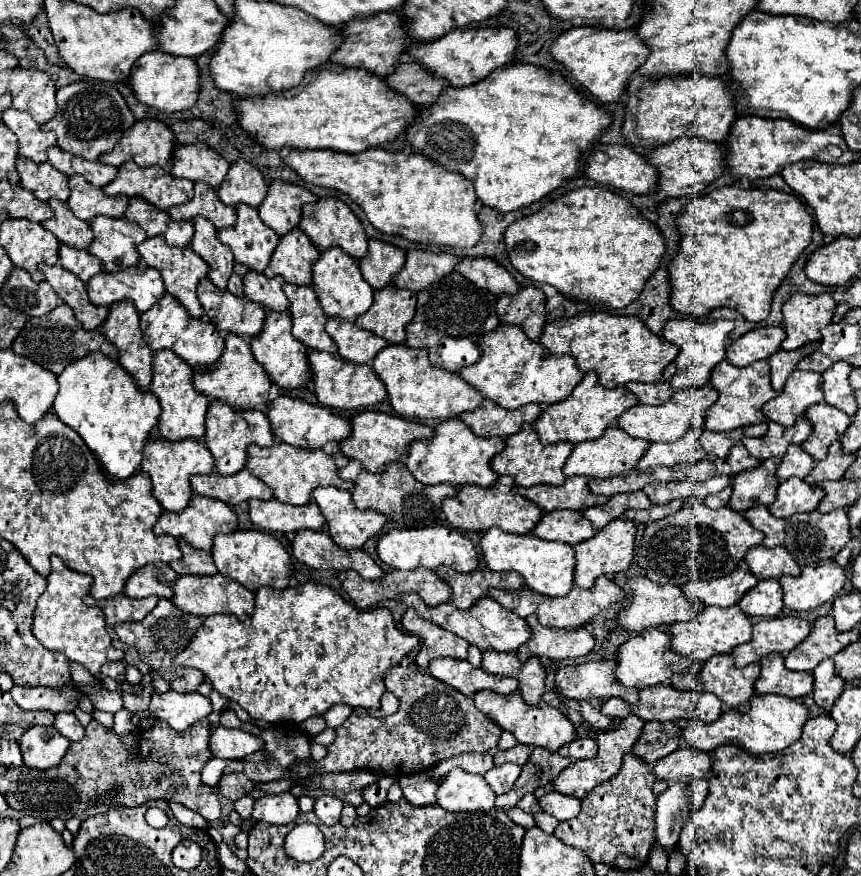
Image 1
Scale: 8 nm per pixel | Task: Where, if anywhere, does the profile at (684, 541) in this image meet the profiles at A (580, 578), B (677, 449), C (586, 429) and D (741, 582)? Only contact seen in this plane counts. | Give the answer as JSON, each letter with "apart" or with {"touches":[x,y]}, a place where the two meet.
{"A":{"touches":[634,551]},"B":"apart","C":"apart","D":{"touches":[712,578]}}

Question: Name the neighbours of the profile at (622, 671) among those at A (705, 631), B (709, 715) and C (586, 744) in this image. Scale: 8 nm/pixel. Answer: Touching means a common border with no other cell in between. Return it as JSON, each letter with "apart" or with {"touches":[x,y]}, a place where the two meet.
{"A":{"touches":[679,652]},"B":{"touches":[654,684]},"C":"apart"}

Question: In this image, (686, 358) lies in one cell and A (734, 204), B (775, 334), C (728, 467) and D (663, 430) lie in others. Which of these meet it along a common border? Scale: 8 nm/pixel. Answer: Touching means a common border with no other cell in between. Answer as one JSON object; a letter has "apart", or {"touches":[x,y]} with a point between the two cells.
{"A":{"touches":[692,317]},"B":{"touches":[725,350]},"C":"apart","D":{"touches":[691,386]}}

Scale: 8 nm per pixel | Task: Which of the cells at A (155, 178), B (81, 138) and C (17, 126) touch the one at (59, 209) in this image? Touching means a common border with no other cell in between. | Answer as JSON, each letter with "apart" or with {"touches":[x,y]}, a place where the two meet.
{"A":"apart","B":"apart","C":"apart"}

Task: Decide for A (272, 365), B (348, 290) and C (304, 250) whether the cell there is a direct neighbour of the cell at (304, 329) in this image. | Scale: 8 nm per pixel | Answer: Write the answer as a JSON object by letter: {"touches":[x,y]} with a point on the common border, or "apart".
{"A":{"touches":[292,333]},"B":{"touches":[318,301]},"C":{"touches":[298,284]}}

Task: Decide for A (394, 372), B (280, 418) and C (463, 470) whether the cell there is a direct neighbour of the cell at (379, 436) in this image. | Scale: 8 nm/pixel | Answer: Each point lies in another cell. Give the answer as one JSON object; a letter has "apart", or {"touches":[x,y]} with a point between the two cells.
{"A":{"touches":[409,418]},"B":{"touches":[349,434]},"C":{"touches":[415,440]}}

